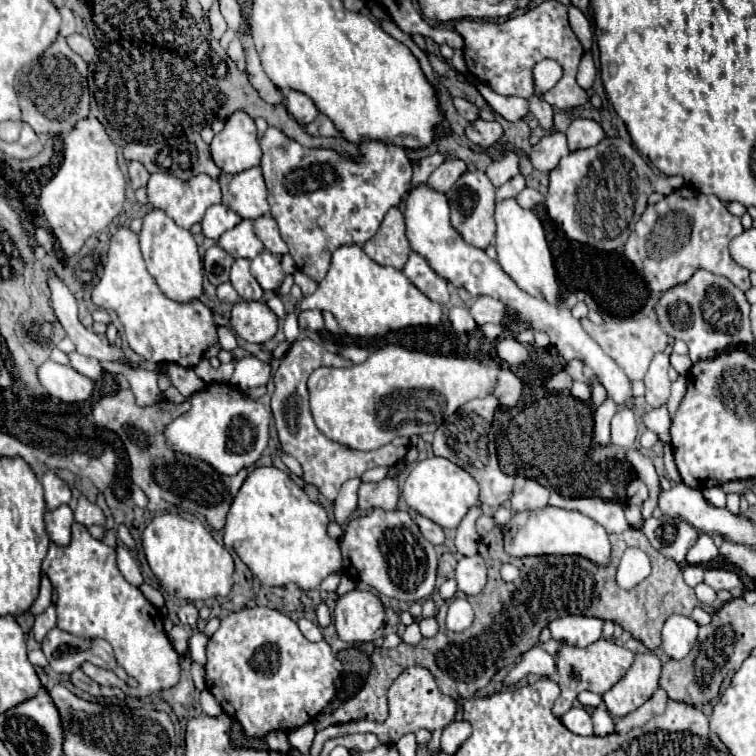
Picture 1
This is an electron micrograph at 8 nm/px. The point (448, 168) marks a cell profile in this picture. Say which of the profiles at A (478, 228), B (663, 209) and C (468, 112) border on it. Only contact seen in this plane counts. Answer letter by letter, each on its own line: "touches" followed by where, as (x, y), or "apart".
A: touches (455, 183)
B: apart
C: apart

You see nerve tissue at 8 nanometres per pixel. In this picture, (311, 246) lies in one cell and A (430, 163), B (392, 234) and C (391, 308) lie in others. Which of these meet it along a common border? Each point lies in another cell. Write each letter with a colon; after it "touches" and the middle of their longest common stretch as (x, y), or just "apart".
A: touches (410, 178)
B: touches (380, 225)
C: touches (332, 254)

